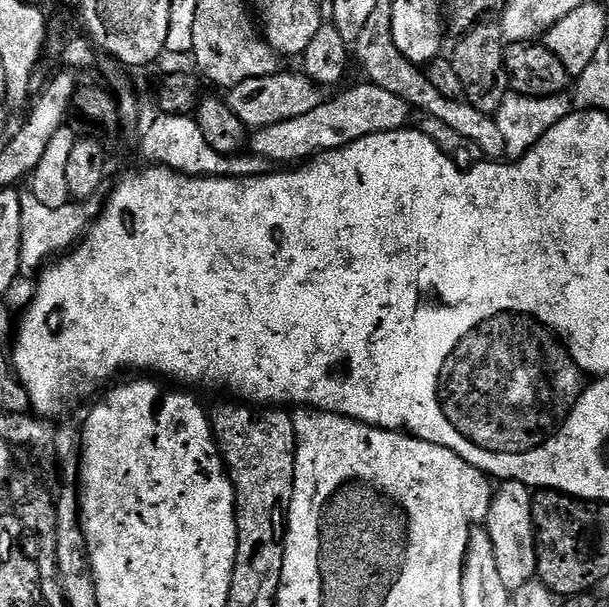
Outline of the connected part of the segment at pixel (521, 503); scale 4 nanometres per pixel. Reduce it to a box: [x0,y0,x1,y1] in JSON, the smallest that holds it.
[484,482,538,591]

